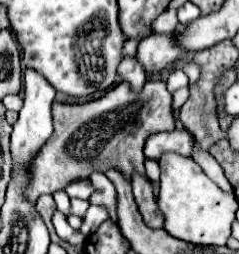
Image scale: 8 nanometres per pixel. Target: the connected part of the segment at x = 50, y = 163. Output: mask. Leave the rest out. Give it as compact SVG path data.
M147 81L141 93L133 93L127 83L119 83L103 97L81 105L55 101L53 123L53 137L43 145L29 169L31 179L27 185L27 199L31 199L31 203L35 203L39 195L53 195L55 191L65 189L71 181L87 179L93 171L105 173L107 169L115 167L127 179L131 179L131 171L145 175L145 157L141 157L145 139L151 133L175 129L171 93L167 91L165 81Z

